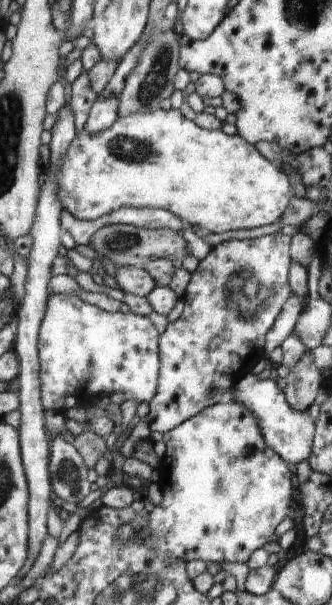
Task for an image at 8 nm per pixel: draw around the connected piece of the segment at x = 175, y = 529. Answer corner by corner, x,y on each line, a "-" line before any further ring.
233,400
204,408
179,427
164,433
162,440
166,453
162,457
164,465
159,468
161,503
151,510
146,525
138,533
127,523
116,532
116,538
130,545
138,537
167,561
247,562
257,548
271,541
275,528
287,516
293,486
289,466
264,440
259,420
244,404

